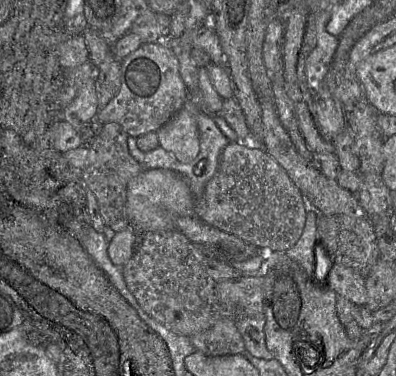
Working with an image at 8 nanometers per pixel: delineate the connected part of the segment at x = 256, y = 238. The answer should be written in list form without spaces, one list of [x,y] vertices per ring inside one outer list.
[[[230,141],[223,149],[215,174],[205,185],[202,196],[194,197],[197,203],[196,216],[205,223],[231,233],[267,253],[284,253],[293,247],[302,235],[308,204],[299,188],[285,170],[260,145],[250,142]]]

